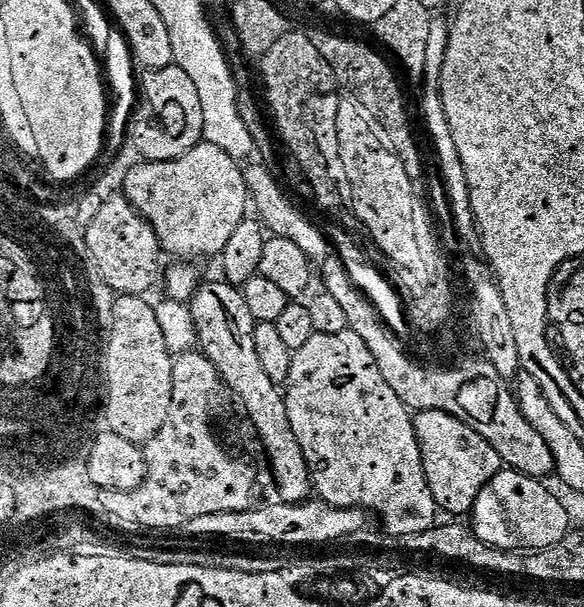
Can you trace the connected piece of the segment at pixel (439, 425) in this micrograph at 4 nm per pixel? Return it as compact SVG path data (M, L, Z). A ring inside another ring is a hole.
M416 412L416 437L422 454L422 466L426 474L426 482L430 486L430 494L434 498L437 509L441 513L449 512L449 517L464 518L471 513L474 502L478 502L478 496L482 494L484 487L502 471L502 461L498 450L482 438L470 426L463 424L458 418L454 418L445 412Z

